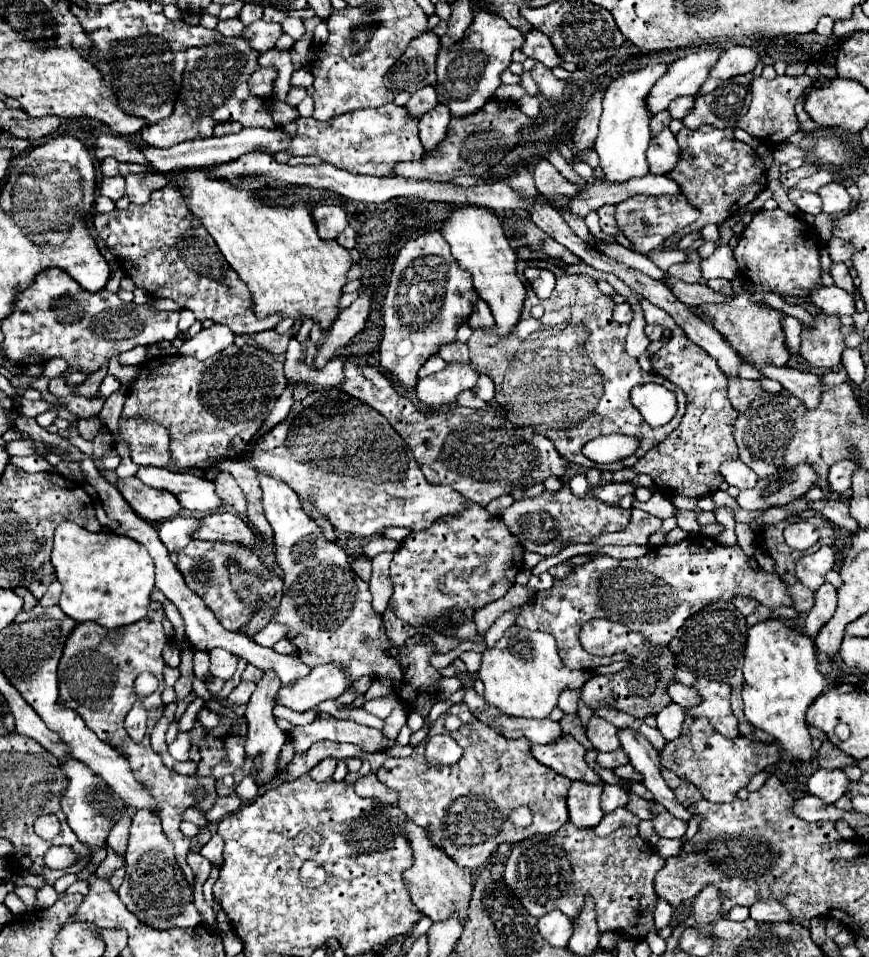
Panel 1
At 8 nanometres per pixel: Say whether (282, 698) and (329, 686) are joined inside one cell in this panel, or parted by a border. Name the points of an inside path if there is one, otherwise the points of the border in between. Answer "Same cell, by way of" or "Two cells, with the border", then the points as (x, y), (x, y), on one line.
Same cell, by way of (306, 693)

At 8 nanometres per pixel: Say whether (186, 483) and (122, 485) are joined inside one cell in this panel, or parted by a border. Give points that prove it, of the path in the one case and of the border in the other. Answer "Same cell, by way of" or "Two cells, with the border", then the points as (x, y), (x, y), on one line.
Two cells, with the border (135, 477), (152, 488), (168, 490), (168, 492), (176, 496), (182, 508)

